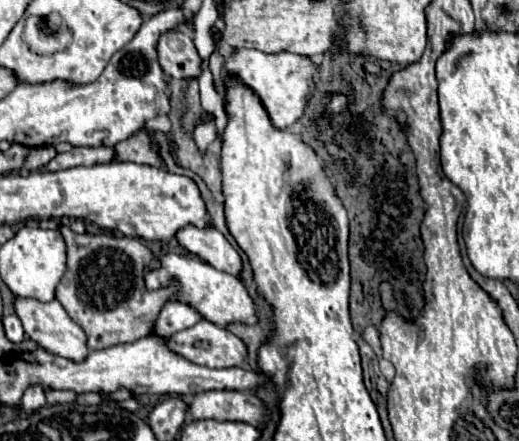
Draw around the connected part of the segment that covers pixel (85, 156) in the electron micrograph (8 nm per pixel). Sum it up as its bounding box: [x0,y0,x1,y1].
[42,147,116,171]

